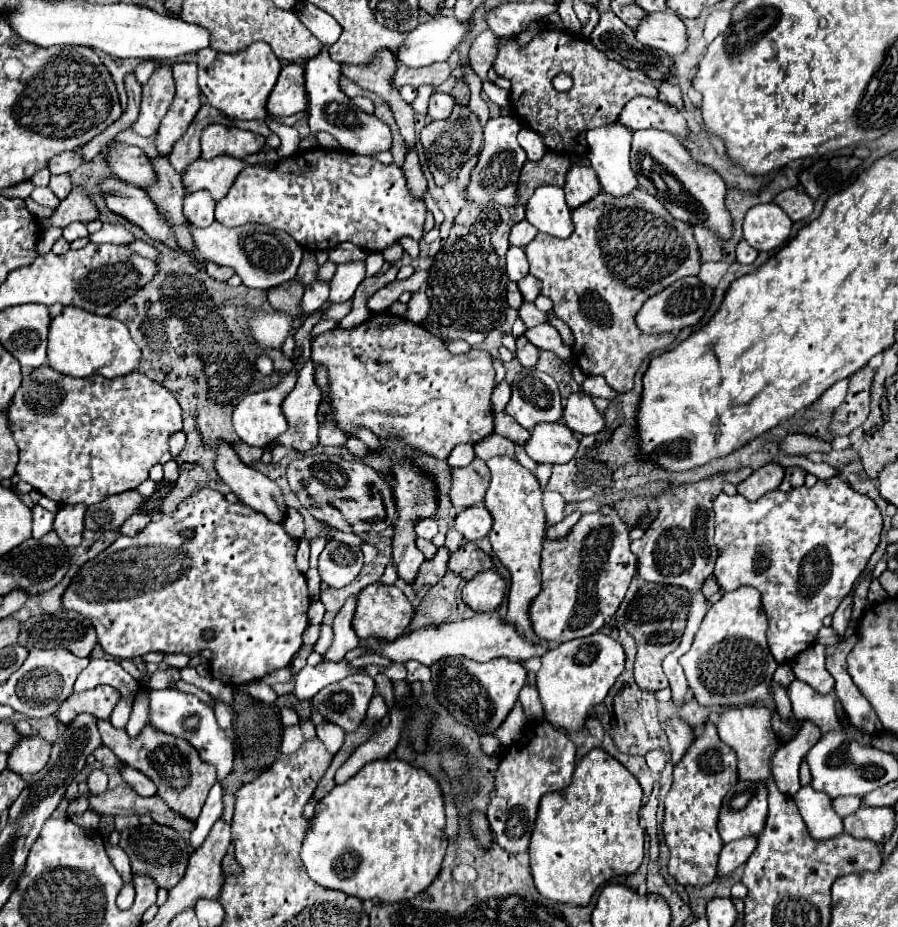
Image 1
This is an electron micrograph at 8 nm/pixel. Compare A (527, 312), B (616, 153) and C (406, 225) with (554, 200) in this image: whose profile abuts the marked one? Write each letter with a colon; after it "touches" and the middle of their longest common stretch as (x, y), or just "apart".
A: apart
B: apart
C: apart

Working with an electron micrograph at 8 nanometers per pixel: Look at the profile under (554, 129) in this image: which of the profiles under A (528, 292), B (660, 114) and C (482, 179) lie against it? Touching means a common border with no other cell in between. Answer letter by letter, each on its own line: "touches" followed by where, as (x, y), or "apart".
A: apart
B: touches (632, 99)
C: touches (517, 118)

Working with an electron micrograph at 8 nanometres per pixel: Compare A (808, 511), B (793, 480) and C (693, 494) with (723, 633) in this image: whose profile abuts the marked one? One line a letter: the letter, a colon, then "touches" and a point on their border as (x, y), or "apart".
A: touches (764, 614)
B: apart
C: touches (690, 647)

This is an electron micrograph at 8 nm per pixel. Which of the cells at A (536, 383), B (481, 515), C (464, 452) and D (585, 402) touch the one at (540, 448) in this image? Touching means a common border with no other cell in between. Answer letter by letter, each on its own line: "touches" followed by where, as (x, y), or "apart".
A: touches (545, 421)
B: apart
C: apart
D: touches (569, 428)

